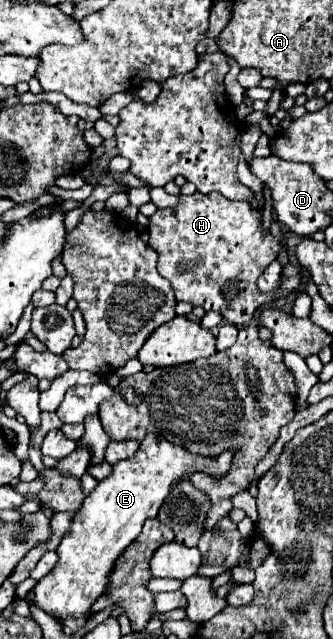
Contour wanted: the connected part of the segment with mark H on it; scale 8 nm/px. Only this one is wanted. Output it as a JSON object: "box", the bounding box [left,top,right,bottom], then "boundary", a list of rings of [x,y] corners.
{"box":[147,191,301,327],"boundary":[[[217,191],[179,195],[175,209],[157,209],[149,217],[147,233],[149,245],[159,253],[157,271],[171,283],[177,301],[215,311],[237,327],[247,325],[257,309],[271,303],[273,297],[285,297],[299,289],[301,277],[295,265],[283,269],[283,281],[275,293],[261,293],[257,289],[257,277],[277,259],[285,241],[277,241],[271,233],[263,231],[257,207],[247,201],[231,201]]]}

